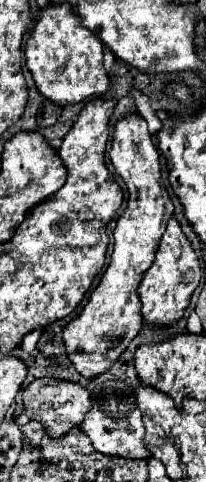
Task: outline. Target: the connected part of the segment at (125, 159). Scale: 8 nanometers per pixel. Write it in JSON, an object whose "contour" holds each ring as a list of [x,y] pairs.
{"contour":[[[129,115],[115,125],[113,147],[109,157],[127,185],[129,191],[127,209],[117,219],[117,227],[113,231],[115,247],[109,267],[105,269],[99,285],[93,289],[91,299],[87,301],[81,315],[77,315],[63,329],[67,355],[75,369],[87,379],[107,373],[141,331],[143,317],[137,287],[145,271],[153,265],[159,241],[165,233],[167,221],[173,215],[173,203],[161,181],[159,151],[153,145],[153,139],[147,131],[147,123],[141,115]]]}

